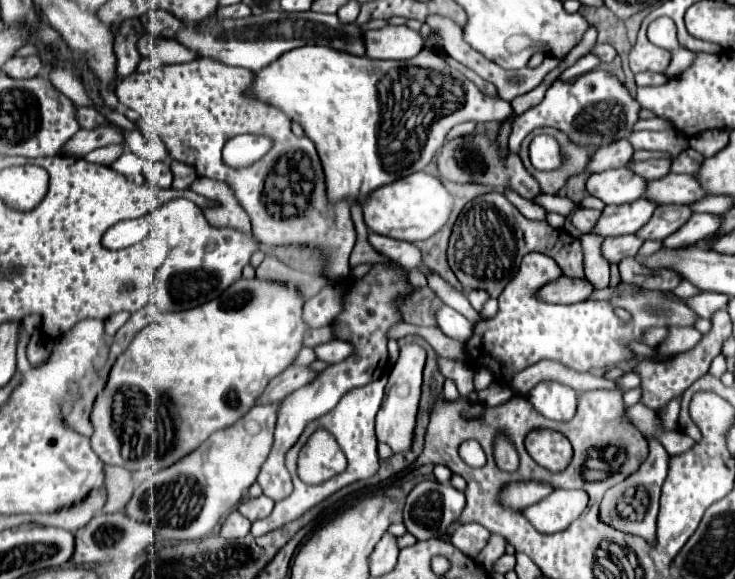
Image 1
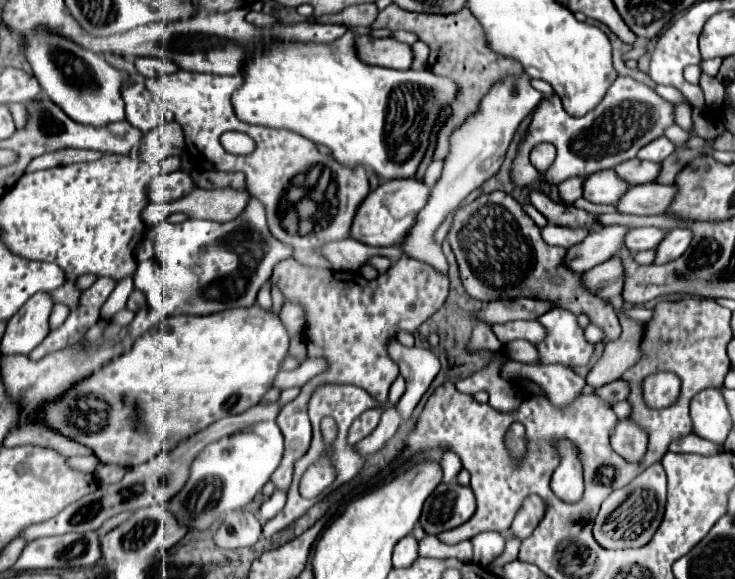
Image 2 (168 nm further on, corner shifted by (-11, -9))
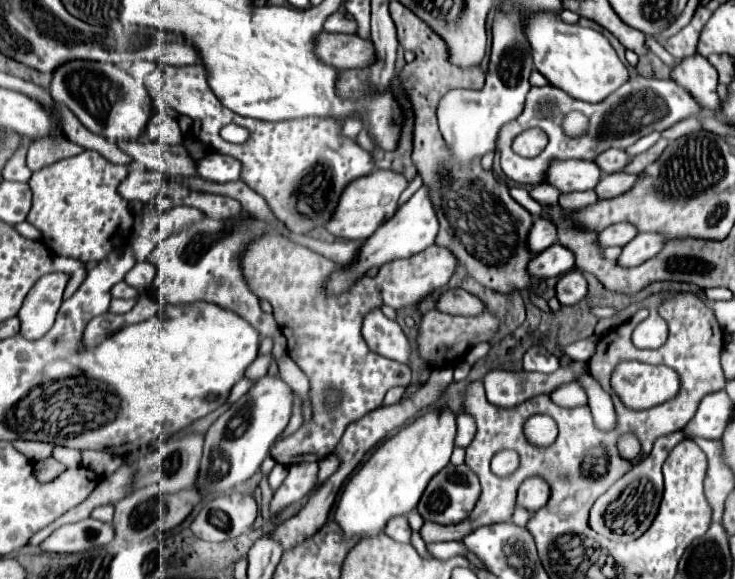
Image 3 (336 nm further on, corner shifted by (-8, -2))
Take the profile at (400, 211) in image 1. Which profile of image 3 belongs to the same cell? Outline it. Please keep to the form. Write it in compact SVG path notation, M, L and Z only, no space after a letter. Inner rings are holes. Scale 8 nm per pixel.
M377 169L371 175L353 181L351 185L347 185L345 193L341 195L339 207L335 209L333 219L327 223L327 231L341 239L355 239L355 241L369 239L391 215L395 215L399 197L407 189L407 185L409 181L401 173L391 169ZM391 203L393 203L393 209L391 209Z

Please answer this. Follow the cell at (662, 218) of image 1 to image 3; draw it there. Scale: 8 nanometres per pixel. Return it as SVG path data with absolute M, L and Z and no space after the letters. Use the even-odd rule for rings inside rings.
M615 223L615 225L609 225L607 229L601 231L601 245L605 247L625 247L629 241L635 239L637 235L637 227L631 225L631 223Z

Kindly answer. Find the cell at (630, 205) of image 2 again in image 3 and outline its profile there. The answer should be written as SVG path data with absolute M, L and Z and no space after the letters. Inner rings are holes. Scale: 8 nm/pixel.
M611 173L611 175L605 175L601 179L601 185L597 185L597 197L599 199L613 199L613 197L619 197L627 191L631 191L635 185L637 185L639 177L637 175L629 175L629 173Z

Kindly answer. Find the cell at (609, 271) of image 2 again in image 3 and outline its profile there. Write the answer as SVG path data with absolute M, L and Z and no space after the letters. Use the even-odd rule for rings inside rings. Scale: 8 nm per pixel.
M579 269L565 273L557 281L557 299L561 301L561 305L579 303L587 295L587 291L589 291L587 279L585 279L585 275Z

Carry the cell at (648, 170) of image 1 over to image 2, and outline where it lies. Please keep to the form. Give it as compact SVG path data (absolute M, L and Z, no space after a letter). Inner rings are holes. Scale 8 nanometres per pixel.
M632 158L632 160L624 162L624 164L618 164L614 170L628 184L646 184L646 182L652 182L658 176L660 164Z

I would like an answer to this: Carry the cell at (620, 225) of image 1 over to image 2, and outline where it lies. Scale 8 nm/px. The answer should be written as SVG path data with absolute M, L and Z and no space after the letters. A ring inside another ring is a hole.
M606 226L592 234L588 234L582 244L574 244L566 250L564 262L572 272L582 274L596 264L612 258L618 248L624 246L624 234L628 232L626 226Z

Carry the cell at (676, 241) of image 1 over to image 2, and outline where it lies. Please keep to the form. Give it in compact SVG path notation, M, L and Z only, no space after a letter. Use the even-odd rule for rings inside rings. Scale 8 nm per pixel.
M688 228L668 230L668 236L664 236L664 240L656 246L654 264L664 264L670 260L676 260L688 248L690 240L692 240L692 232Z

